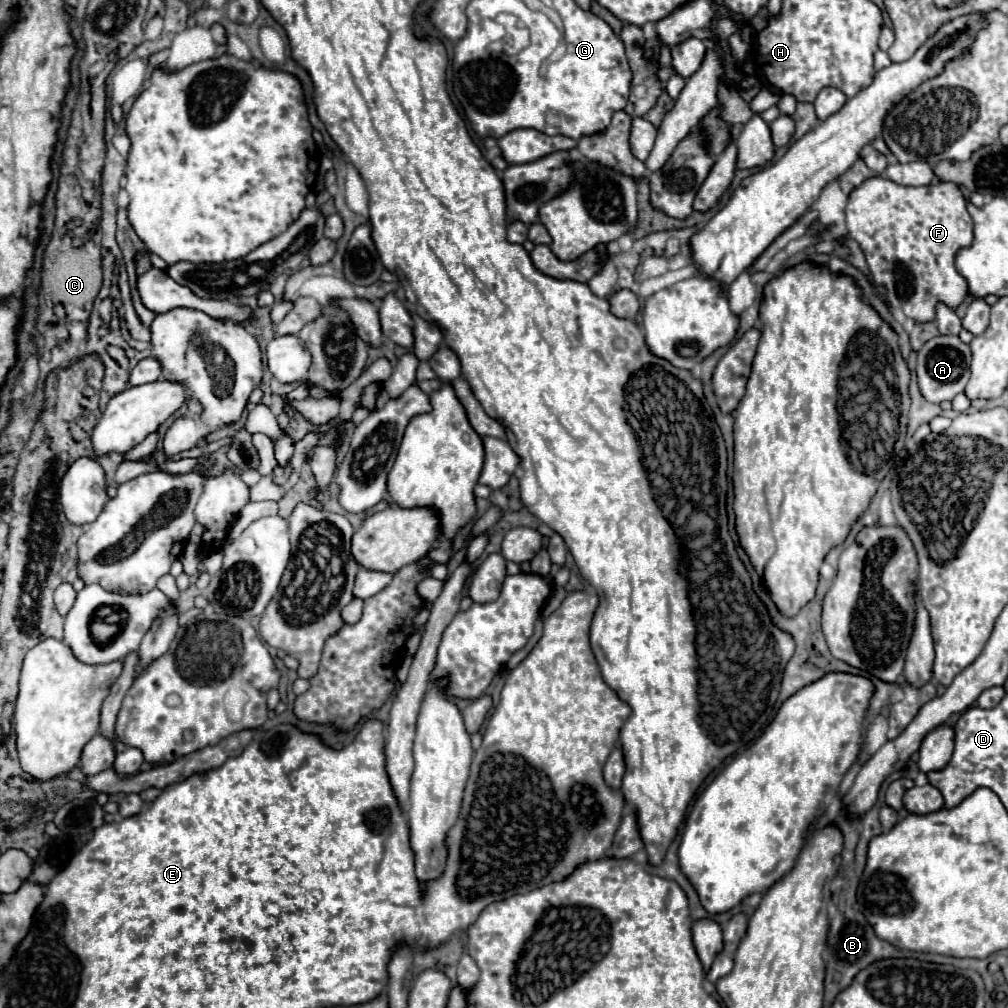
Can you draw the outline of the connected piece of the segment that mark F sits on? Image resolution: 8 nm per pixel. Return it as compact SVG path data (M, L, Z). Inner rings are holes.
M883 175L869 177L847 197L845 227L847 233L841 235L839 241L845 243L853 239L861 247L877 297L883 299L887 305L901 309L905 317L913 319L915 323L935 321L937 303L945 303L947 307L957 309L969 295L969 283L957 271L955 257L961 249L967 249L973 243L973 219L967 213L963 193L957 189L955 183L901 187Z

